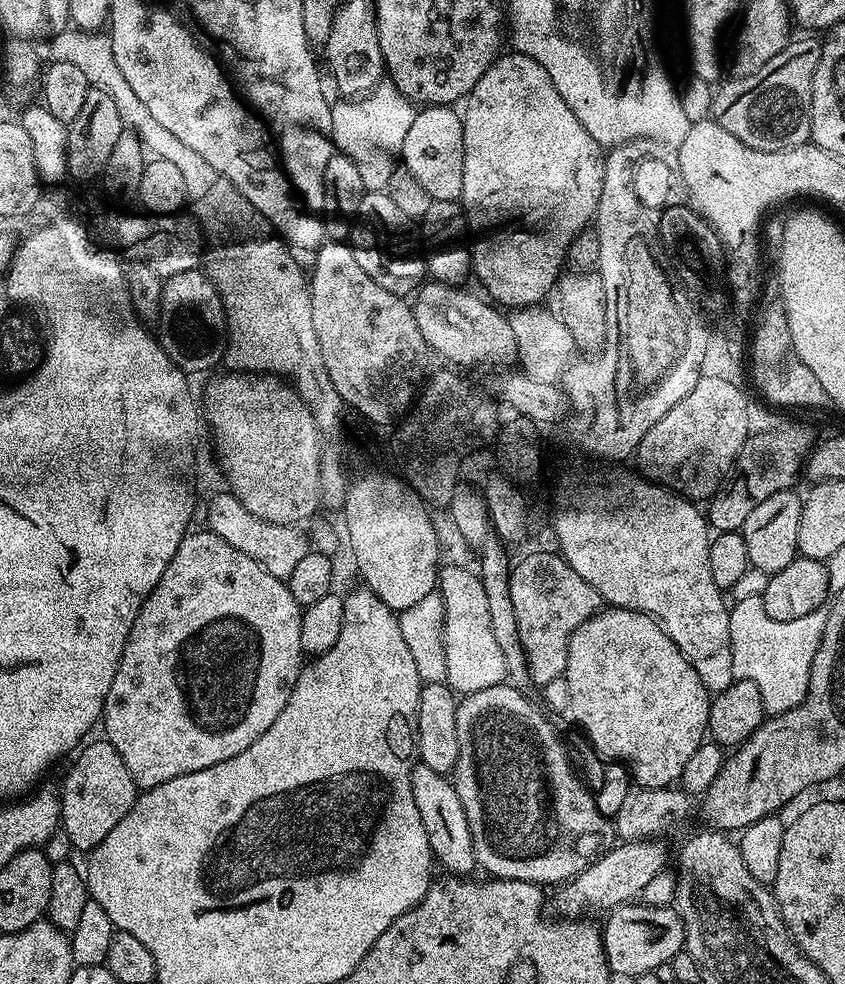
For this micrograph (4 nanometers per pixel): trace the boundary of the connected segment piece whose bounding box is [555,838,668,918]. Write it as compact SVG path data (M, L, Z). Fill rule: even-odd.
M656 838L629 840L609 847L599 858L593 860L586 871L559 885L556 892L556 912L560 918L584 918L587 912L607 914L613 908L635 901L640 892L658 873L665 871L668 852Z

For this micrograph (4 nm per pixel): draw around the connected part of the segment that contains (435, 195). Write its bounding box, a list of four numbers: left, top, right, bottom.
[398,104,464,201]

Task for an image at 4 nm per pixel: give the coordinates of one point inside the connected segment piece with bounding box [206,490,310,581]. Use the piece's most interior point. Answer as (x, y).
(277, 547)

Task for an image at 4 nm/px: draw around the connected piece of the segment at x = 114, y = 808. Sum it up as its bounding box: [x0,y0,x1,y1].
[58,739,138,854]

